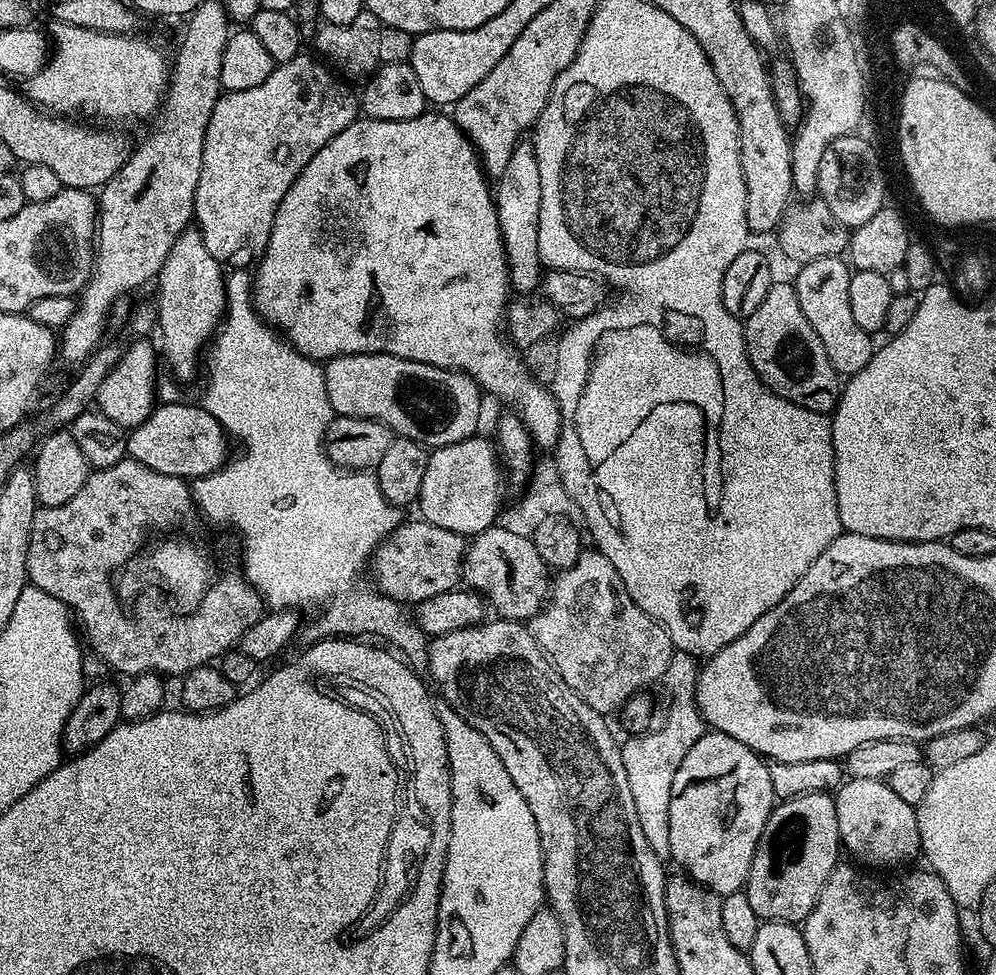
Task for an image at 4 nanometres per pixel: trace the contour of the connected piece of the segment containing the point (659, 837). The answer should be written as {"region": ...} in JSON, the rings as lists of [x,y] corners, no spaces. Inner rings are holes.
{"region":[[[688,704],[674,705],[665,714],[661,728],[653,727],[629,735],[629,740],[620,744],[622,766],[626,766],[626,778],[630,782],[630,794],[634,794],[634,806],[638,809],[642,834],[646,842],[650,842],[650,850],[658,854],[661,862],[670,857],[670,794],[674,786],[674,774],[678,774],[678,766],[682,766],[686,754],[690,754],[690,746],[694,746],[694,742],[698,742],[698,738],[702,738],[706,731],[699,708]]]}

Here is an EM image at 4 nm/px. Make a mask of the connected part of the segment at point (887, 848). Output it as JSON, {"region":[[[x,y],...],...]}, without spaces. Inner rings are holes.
{"region":[[[850,778],[843,782],[833,795],[835,814],[838,819],[838,830],[841,845],[858,859],[874,866],[892,866],[912,859],[920,852],[920,835],[916,809],[890,790],[888,784],[876,779]]]}

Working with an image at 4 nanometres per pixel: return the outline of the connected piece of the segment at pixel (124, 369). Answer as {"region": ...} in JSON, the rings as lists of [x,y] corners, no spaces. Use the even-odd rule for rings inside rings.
{"region":[[[136,338],[129,348],[125,347],[120,354],[120,361],[102,378],[102,386],[98,386],[95,407],[110,422],[118,422],[125,430],[137,428],[151,414],[158,404],[158,375],[156,376],[156,360],[158,364],[158,348],[151,339]]]}

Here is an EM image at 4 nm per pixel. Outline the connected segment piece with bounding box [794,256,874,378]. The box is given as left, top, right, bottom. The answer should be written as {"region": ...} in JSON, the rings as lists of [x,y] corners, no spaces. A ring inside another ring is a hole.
{"region":[[[841,257],[818,258],[809,264],[801,264],[795,269],[796,293],[802,305],[802,314],[806,314],[806,322],[814,326],[814,334],[826,346],[826,358],[834,366],[834,370],[844,378],[858,374],[862,366],[870,362],[874,351],[873,337],[858,322],[854,322],[854,314],[850,310],[850,278],[852,272],[849,265]]]}

